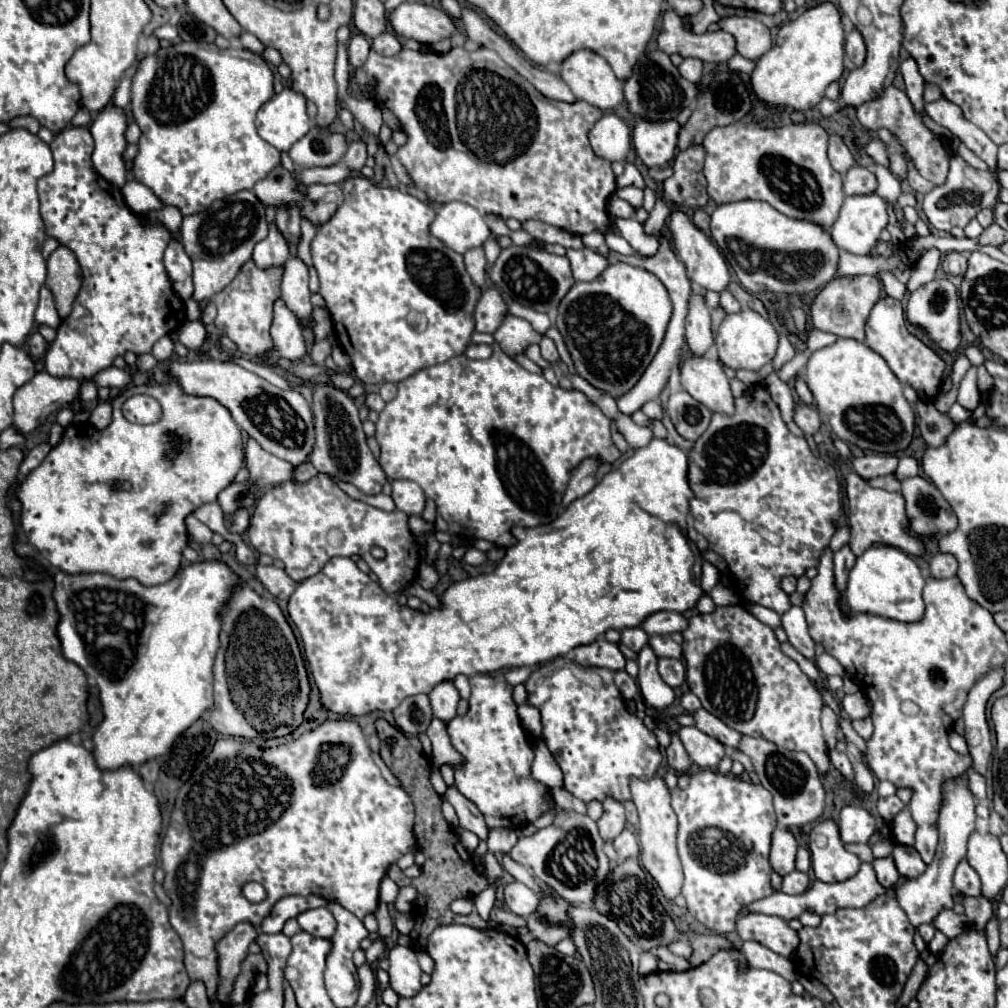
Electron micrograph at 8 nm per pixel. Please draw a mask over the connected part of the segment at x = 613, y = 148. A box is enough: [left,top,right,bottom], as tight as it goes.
[589,112,631,162]

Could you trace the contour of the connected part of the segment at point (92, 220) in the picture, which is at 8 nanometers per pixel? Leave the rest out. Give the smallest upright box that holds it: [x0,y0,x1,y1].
[37,126,185,378]

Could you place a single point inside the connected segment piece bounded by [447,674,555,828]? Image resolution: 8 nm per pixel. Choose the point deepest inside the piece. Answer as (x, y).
(496, 772)

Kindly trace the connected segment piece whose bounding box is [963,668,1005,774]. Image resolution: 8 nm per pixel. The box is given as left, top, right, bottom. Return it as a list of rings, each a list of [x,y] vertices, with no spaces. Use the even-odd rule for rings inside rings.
[[[1003,668],[989,670],[983,678],[975,682],[969,690],[967,702],[963,706],[963,720],[965,720],[965,740],[969,744],[969,754],[973,758],[973,768],[981,774],[987,770],[987,762],[993,750],[991,744],[991,730],[987,724],[987,700],[995,690],[1003,686]]]

